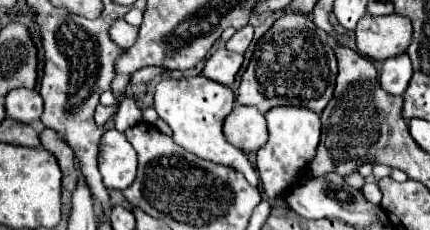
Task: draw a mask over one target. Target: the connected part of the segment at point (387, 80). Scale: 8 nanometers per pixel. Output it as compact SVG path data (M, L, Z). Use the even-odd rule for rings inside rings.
M403 53L401 57L393 57L389 61L383 63L383 69L379 73L379 83L381 87L391 93L391 95L403 95L409 79L411 79L411 61L409 57Z

